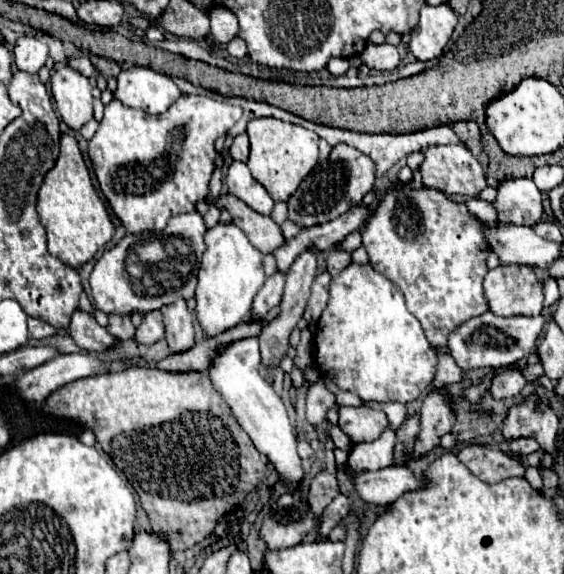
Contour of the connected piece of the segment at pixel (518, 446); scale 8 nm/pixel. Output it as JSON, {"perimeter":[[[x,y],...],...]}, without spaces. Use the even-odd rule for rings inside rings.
{"perimeter":[[[520,437],[520,439],[510,441],[512,453],[518,453],[518,455],[530,455],[530,453],[534,453],[538,447],[540,447],[540,445],[538,445],[534,439],[526,439],[526,437]]]}

